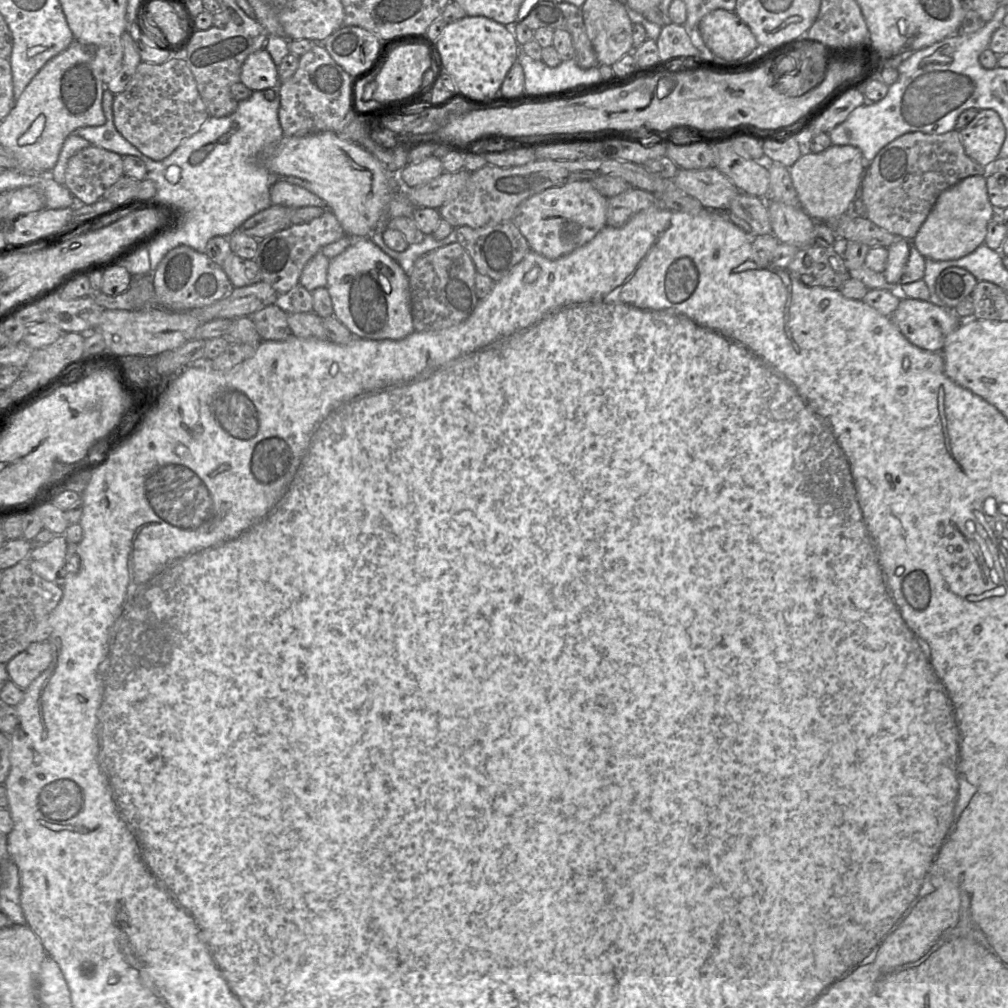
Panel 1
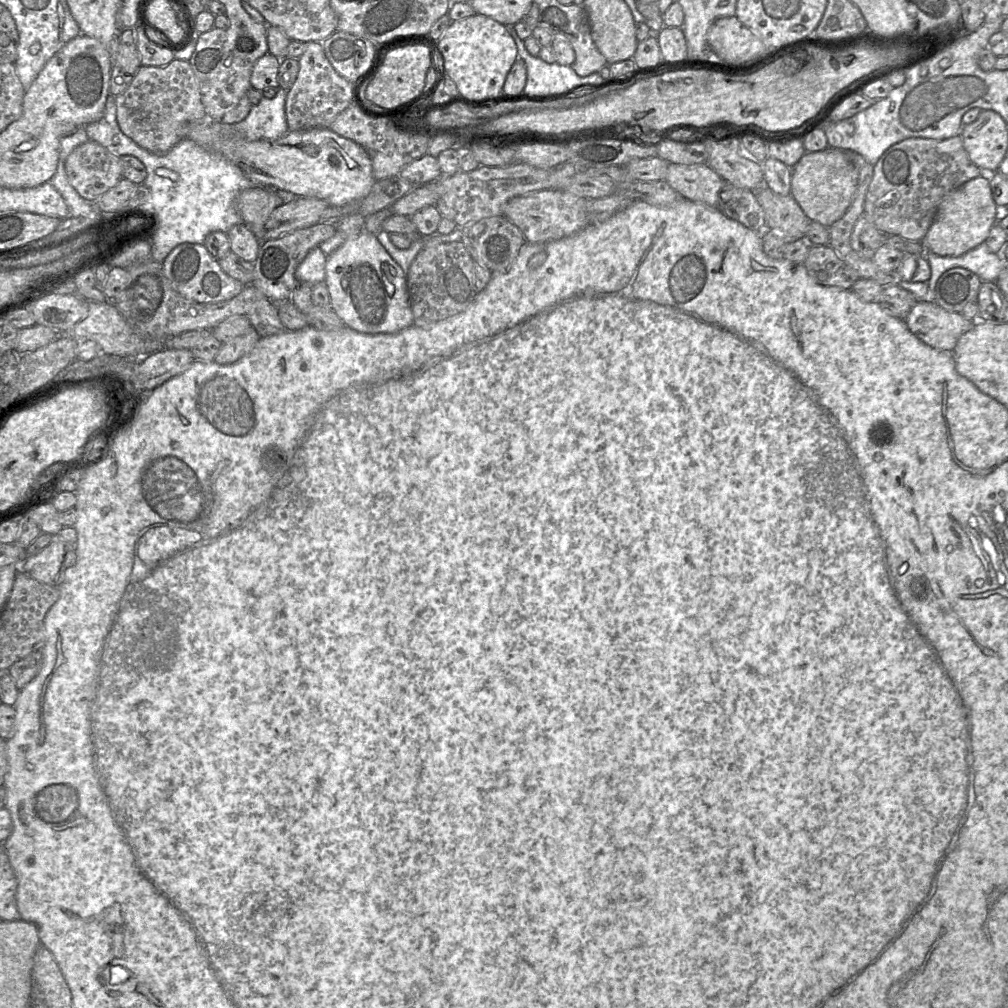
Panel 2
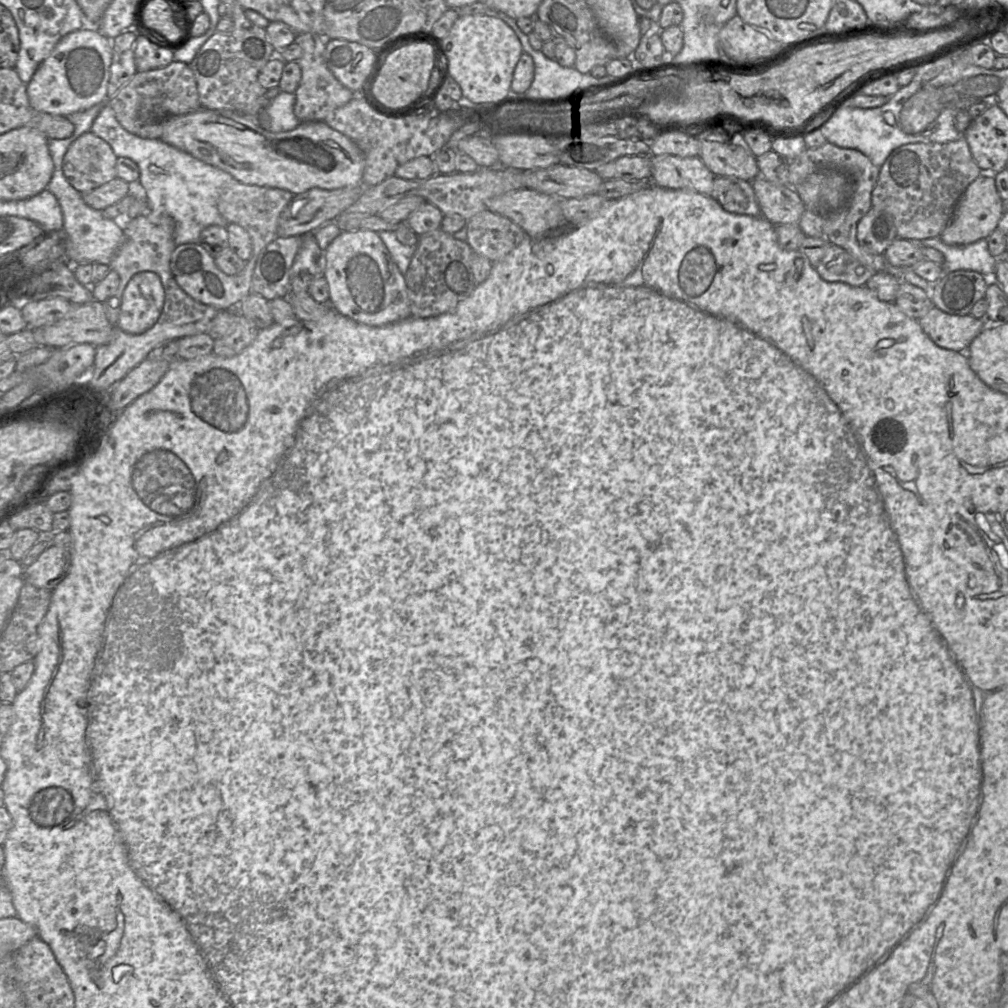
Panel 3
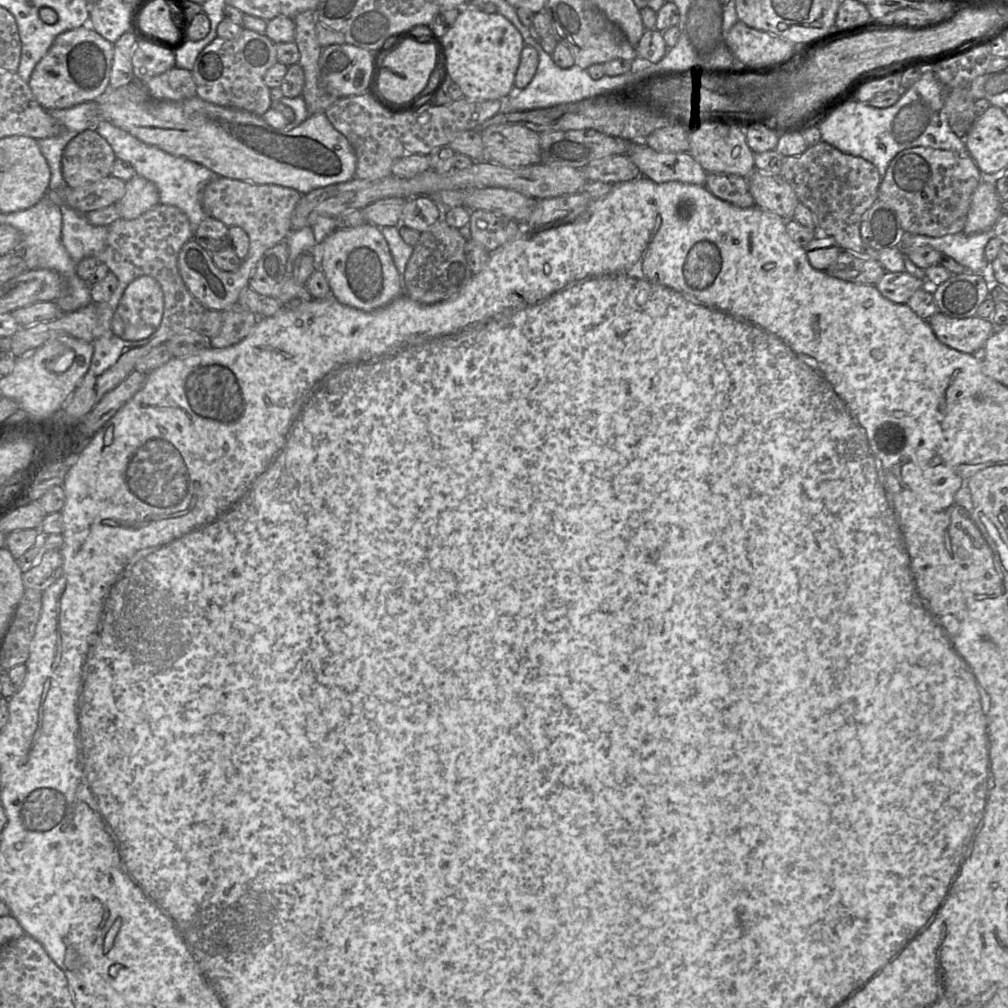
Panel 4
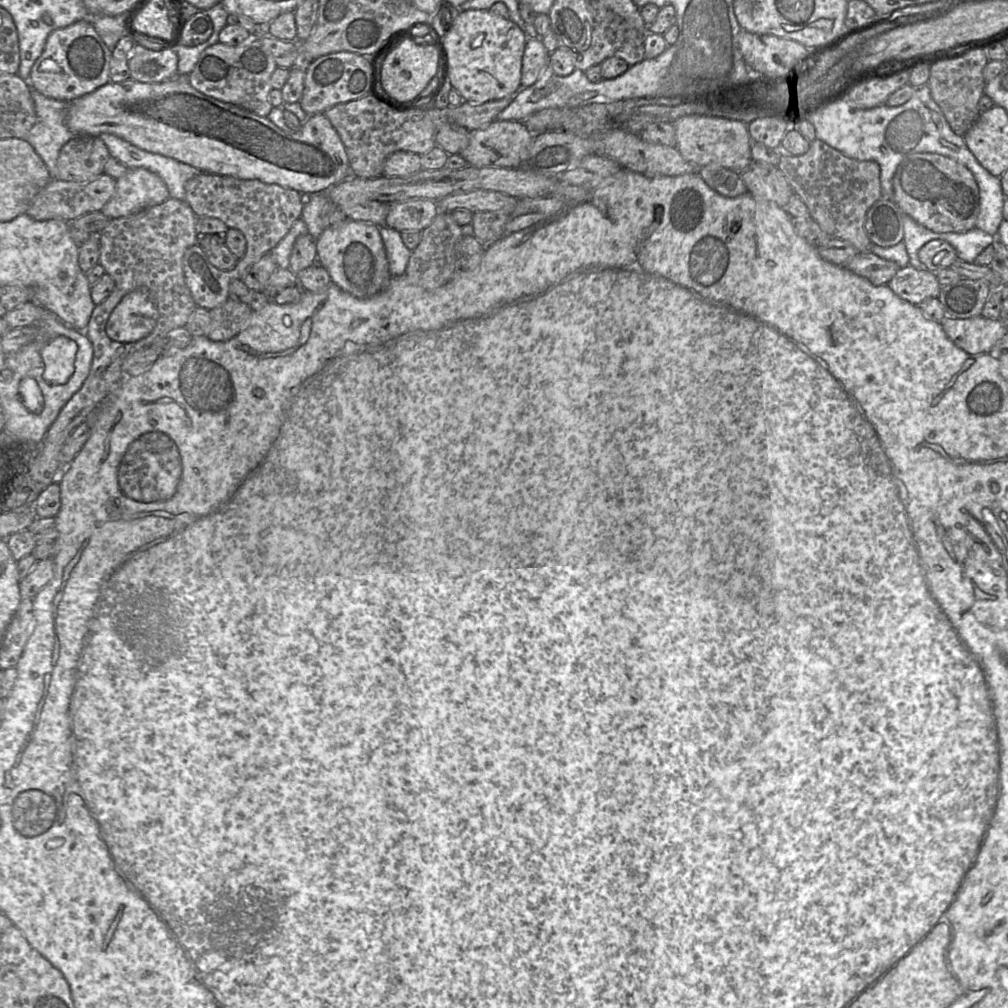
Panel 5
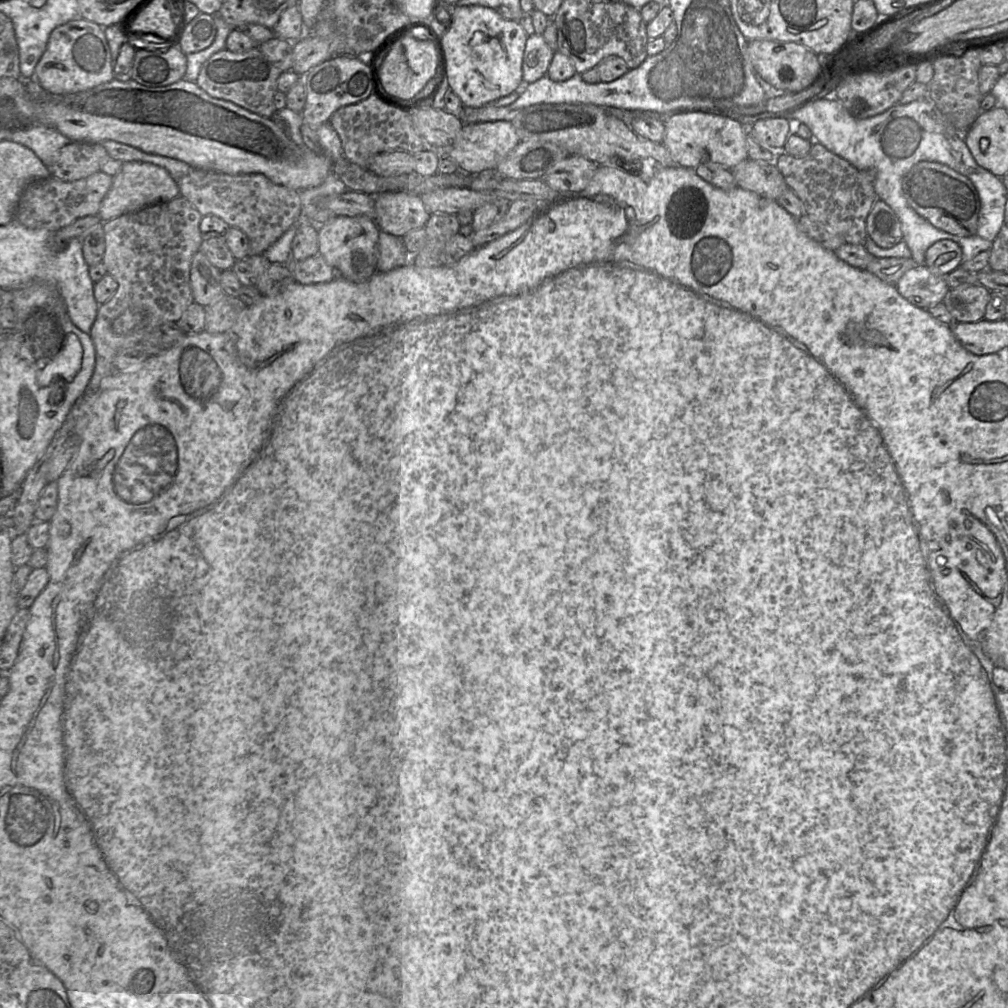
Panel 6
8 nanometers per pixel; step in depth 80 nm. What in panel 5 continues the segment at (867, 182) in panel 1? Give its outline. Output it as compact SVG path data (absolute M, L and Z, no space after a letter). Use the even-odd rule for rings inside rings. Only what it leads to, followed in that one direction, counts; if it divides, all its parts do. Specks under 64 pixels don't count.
M913 153L898 165L893 176L894 201L918 224L937 233L963 233L976 227L980 193L973 173L961 163L936 153Z

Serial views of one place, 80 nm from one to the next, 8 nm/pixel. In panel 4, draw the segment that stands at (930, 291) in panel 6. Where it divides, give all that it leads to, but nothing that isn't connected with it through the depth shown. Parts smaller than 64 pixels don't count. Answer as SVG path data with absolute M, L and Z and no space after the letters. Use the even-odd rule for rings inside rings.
M906 271L886 272L875 286L886 299L898 304L907 304L909 298L918 289L928 286L928 283Z

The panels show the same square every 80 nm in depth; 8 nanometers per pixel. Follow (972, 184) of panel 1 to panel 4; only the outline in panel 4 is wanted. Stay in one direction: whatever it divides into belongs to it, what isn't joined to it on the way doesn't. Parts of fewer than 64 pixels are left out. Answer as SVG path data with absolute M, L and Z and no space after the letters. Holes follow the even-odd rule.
M982 178L973 192L963 233L972 235L992 228L1002 215L1003 201L998 195L994 178Z

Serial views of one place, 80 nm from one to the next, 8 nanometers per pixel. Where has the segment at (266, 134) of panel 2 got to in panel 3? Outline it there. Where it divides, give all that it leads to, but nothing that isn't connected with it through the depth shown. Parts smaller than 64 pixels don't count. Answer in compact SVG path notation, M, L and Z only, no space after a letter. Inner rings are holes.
M281 91L257 115L259 124L273 133L295 129L301 122L294 114L294 105L295 94Z

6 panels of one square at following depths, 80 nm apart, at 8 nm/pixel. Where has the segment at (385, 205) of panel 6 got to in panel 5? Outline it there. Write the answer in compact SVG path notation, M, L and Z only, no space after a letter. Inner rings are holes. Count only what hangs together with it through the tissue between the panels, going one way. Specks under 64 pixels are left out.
M416 199L390 204L385 226L398 232L426 229L439 214L437 200Z

